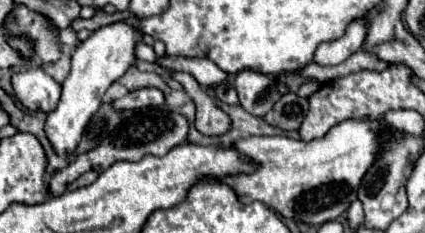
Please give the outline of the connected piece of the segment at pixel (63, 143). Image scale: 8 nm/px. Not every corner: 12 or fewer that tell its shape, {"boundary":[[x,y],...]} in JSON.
{"boundary":[[96,29],[72,55],[46,137],[72,153],[106,89],[134,63],[140,29]]}

